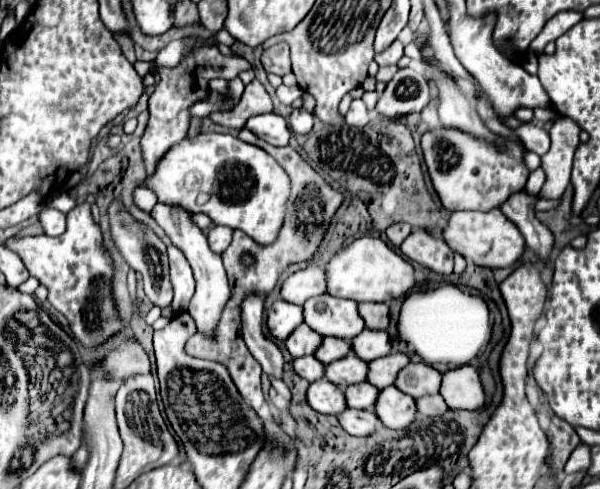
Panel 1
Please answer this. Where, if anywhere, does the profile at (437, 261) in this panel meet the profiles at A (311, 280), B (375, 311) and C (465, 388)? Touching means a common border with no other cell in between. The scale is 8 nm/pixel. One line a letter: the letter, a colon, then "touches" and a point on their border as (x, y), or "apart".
A: apart
B: apart
C: apart

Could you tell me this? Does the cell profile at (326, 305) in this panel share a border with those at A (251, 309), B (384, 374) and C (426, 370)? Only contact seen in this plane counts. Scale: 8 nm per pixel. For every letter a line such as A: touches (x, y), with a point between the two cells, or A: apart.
A: apart
B: apart
C: apart

